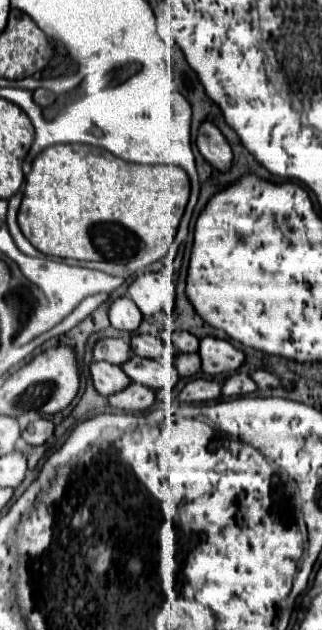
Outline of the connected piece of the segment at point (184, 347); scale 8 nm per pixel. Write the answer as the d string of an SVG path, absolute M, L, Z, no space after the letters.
M163 332L165 340L173 342L179 352L197 352L199 350L199 338L191 332Z

